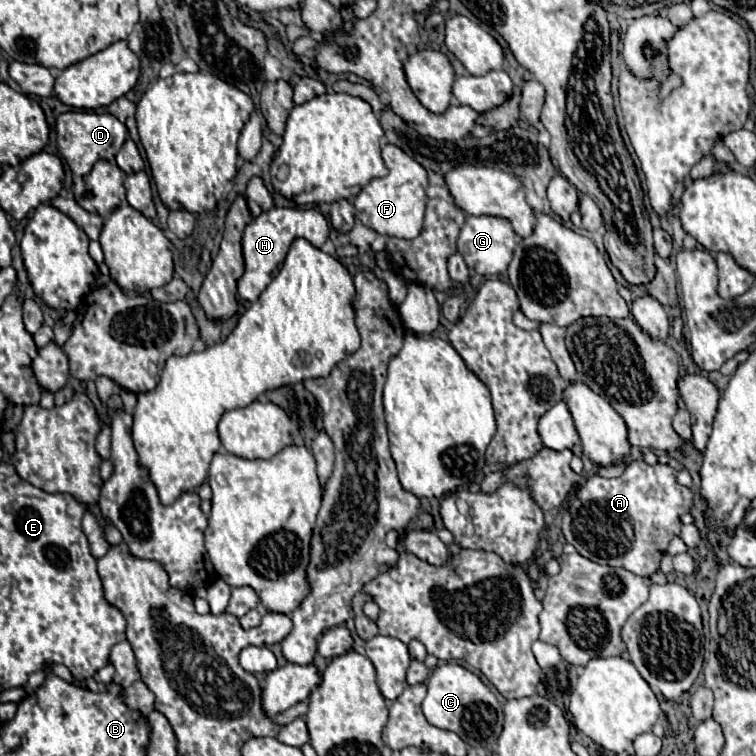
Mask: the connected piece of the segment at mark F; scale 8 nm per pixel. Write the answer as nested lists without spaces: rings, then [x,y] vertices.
[[[386,145],[382,149],[382,159],[388,167],[388,175],[380,179],[372,179],[356,197],[356,217],[376,233],[384,237],[400,237],[400,239],[416,239],[422,231],[424,223],[424,207],[426,207],[426,187],[428,173],[426,169],[406,155],[396,145]]]

